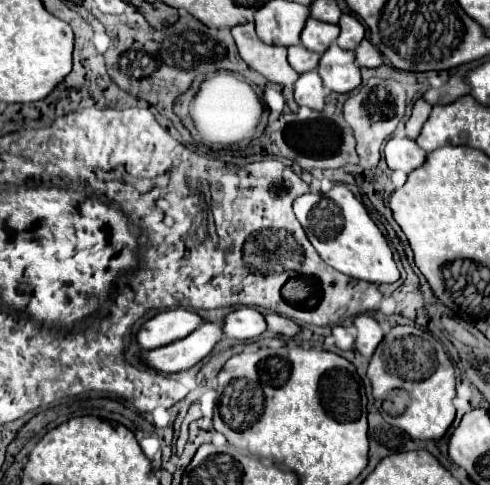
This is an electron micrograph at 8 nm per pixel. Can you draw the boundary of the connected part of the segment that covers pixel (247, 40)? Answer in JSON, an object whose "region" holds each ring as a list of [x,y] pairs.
{"region":[[[253,23],[237,25],[231,31],[233,31],[233,39],[237,43],[241,59],[251,69],[261,73],[267,81],[279,83],[283,87],[291,87],[297,81],[299,75],[287,63],[287,49],[285,47],[261,43],[259,37],[255,35]]]}

